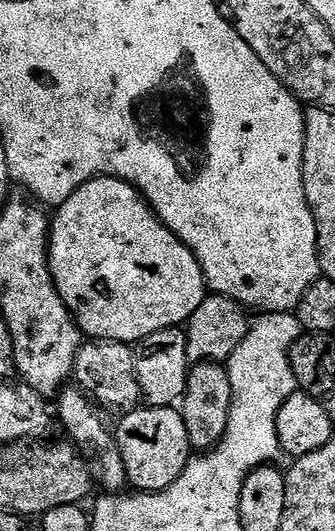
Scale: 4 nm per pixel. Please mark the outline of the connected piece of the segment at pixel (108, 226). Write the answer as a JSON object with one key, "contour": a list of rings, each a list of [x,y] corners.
{"contour":[[[93,178],[73,193],[62,206],[56,207],[51,218],[49,232],[49,271],[63,304],[73,314],[73,321],[80,328],[82,335],[89,340],[136,344],[143,341],[147,336],[151,336],[151,332],[163,332],[163,328],[171,328],[172,326],[184,327],[188,323],[189,317],[195,312],[195,308],[199,308],[199,304],[203,304],[203,300],[207,296],[205,273],[199,264],[199,260],[195,260],[191,248],[187,248],[181,243],[158,220],[153,209],[142,196],[141,191],[136,190],[129,182],[124,182],[118,178]]]}

